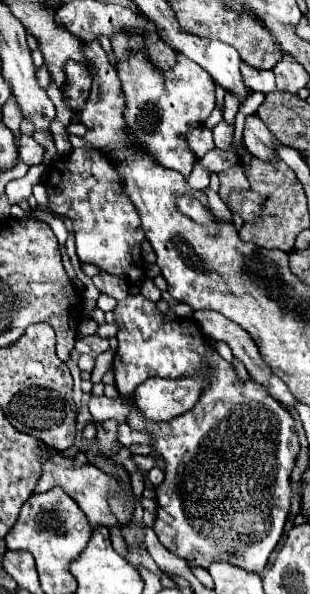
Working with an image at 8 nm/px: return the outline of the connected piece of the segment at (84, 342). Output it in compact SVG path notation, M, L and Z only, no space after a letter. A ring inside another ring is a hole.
M90 335L90 337L82 337L76 341L76 351L78 353L88 353L92 357L98 357L100 353L108 351L110 348L110 343L108 339L102 339L98 335Z

